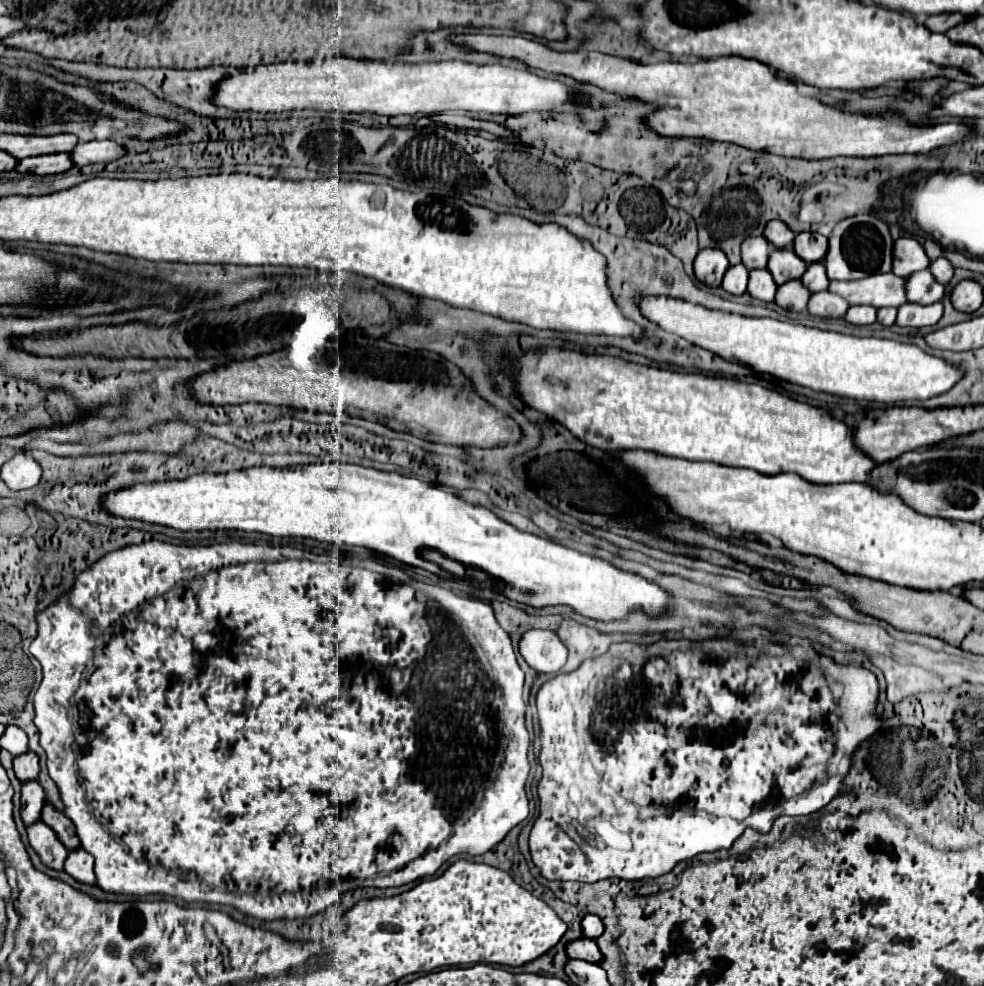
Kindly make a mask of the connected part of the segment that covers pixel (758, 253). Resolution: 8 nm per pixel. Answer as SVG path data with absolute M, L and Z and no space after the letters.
M763 236L761 238L747 238L741 246L741 258L743 258L743 264L747 266L747 270L767 268L769 252L771 252L771 246Z

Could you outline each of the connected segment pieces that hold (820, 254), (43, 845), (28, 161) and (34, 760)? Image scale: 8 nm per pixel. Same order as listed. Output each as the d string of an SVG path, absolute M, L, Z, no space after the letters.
M801 232L795 236L795 254L803 258L807 264L821 262L829 250L829 242L825 236L815 236L811 232Z
M43 820L27 826L27 834L29 834L29 844L39 854L41 862L49 868L61 870L67 848L61 844L57 834Z
M61 152L61 154L45 154L45 156L31 156L19 162L15 168L17 172L35 172L35 174L63 174L69 168L73 168L71 154Z
M27 752L27 754L19 754L13 758L13 770L15 776L25 782L25 780L37 780L39 774L39 756L35 752Z

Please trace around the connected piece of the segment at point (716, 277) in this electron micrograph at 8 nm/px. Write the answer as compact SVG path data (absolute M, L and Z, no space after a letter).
M705 248L695 258L695 276L707 286L721 286L723 274L729 268L729 260L723 250Z

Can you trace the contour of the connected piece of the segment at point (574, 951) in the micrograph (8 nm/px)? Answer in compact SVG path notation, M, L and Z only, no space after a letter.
M579 938L567 944L567 956L569 958L581 958L587 962L599 962L603 956L595 944L595 940L591 938Z

